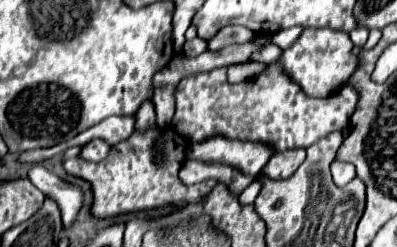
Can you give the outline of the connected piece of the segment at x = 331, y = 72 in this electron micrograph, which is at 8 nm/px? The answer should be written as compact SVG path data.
M304 30L298 36L298 42L294 42L290 48L286 48L282 52L282 66L284 70L300 84L300 88L304 90L306 96L310 98L328 98L332 96L336 90L340 90L340 86L344 86L350 76L358 70L360 60L352 54L352 40L348 36L348 32L342 30Z

